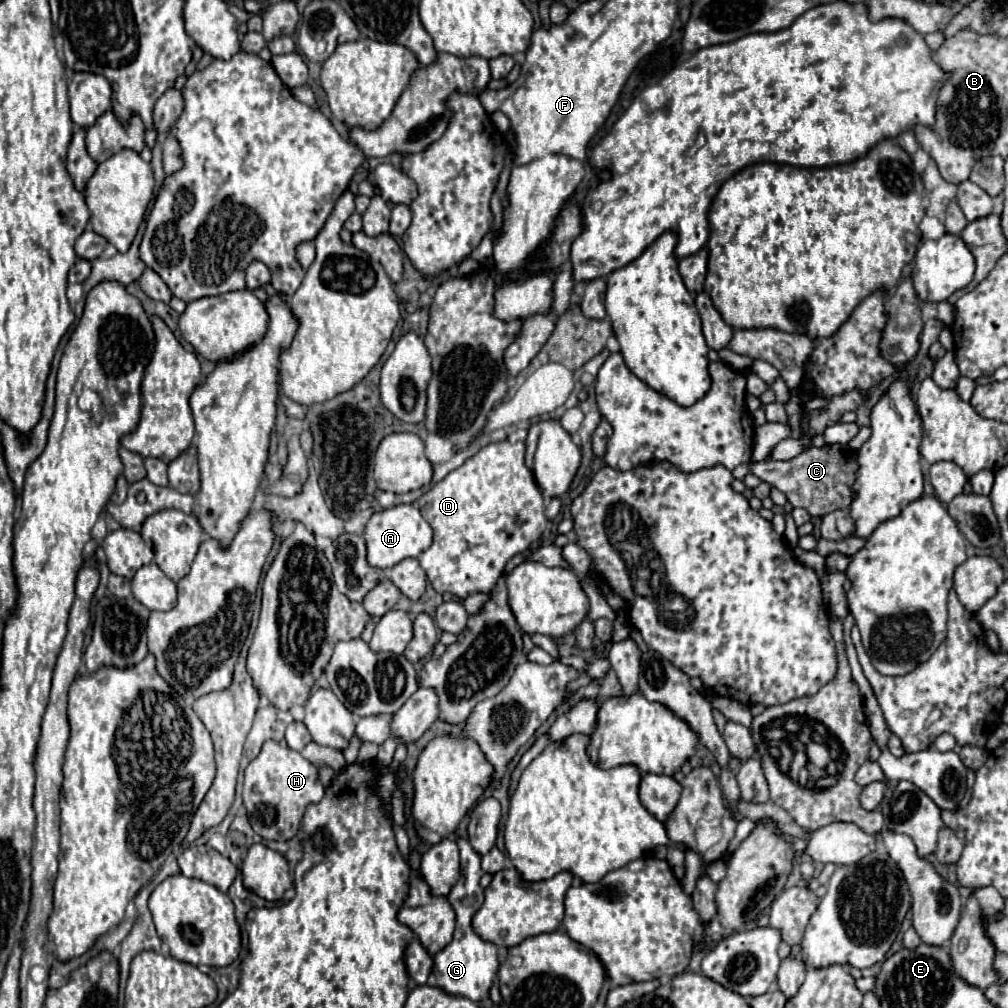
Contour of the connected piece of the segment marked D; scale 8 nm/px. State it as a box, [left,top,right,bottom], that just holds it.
[418,443,546,599]

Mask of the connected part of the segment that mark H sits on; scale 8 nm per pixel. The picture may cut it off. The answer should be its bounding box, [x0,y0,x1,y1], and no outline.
[242,741,324,841]

